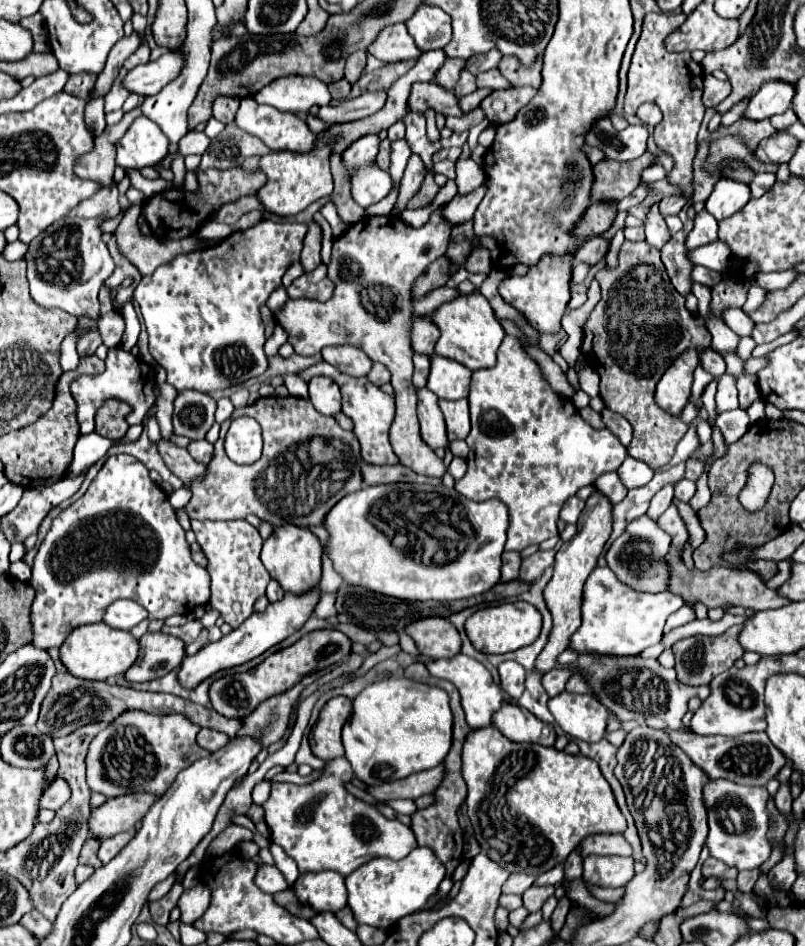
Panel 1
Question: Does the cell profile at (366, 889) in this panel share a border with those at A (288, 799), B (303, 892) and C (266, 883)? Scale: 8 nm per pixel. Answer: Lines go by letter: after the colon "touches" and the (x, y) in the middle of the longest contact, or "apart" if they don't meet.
A: touches (367, 863)
B: touches (347, 891)
C: apart

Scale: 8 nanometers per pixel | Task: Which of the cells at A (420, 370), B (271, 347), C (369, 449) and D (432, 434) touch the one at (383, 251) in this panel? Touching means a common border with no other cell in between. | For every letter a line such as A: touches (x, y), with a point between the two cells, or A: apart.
A: touches (412, 371)
B: touches (285, 329)
C: touches (389, 429)
D: touches (418, 422)

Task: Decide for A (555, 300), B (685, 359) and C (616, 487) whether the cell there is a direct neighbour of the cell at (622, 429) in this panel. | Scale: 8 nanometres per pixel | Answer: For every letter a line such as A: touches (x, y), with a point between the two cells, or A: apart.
A: apart
B: apart
C: apart

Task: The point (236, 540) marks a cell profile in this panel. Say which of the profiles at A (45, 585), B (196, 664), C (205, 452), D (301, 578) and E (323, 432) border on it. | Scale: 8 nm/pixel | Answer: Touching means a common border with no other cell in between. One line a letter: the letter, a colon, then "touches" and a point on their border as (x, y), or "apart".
A: touches (210, 583)
B: touches (243, 621)
C: apart
D: touches (262, 562)
E: touches (218, 519)

